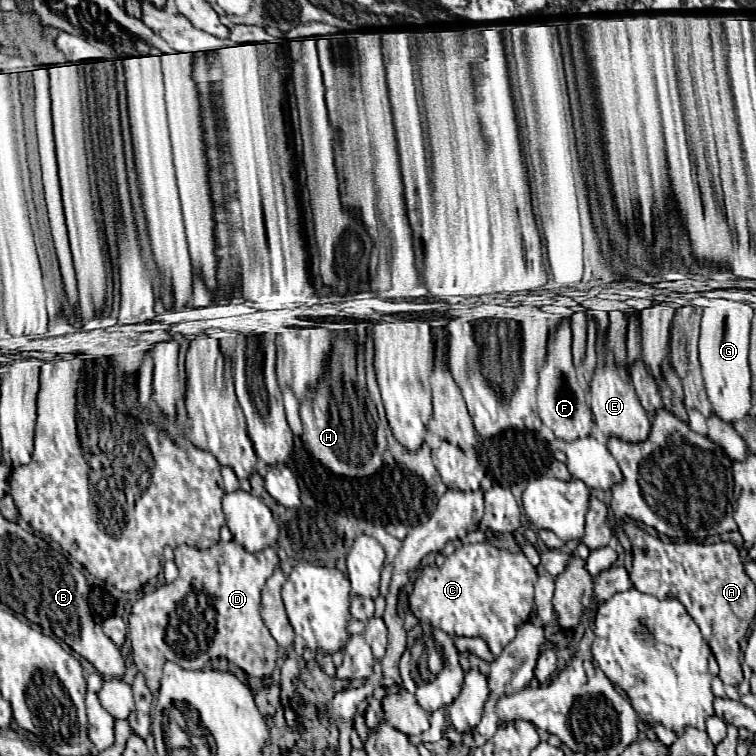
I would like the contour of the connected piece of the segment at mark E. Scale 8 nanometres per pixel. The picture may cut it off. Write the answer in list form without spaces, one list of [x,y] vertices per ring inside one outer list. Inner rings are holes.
[[[599,369],[593,375],[593,381],[591,381],[591,411],[593,411],[597,427],[609,437],[619,437],[623,441],[641,443],[641,441],[647,439],[647,435],[651,431],[649,417],[647,417],[645,409],[641,407],[637,395],[635,395],[635,389],[619,377],[617,369]]]

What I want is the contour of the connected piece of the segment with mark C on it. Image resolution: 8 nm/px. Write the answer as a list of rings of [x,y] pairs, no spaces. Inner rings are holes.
[[[489,543],[463,545],[455,549],[445,557],[441,569],[425,567],[415,579],[413,593],[409,595],[411,611],[419,621],[427,621],[447,635],[457,633],[463,637],[481,637],[497,657],[503,647],[515,639],[521,623],[531,615],[533,583],[537,579],[535,567],[541,561],[535,549],[523,549],[523,553],[497,549]]]

